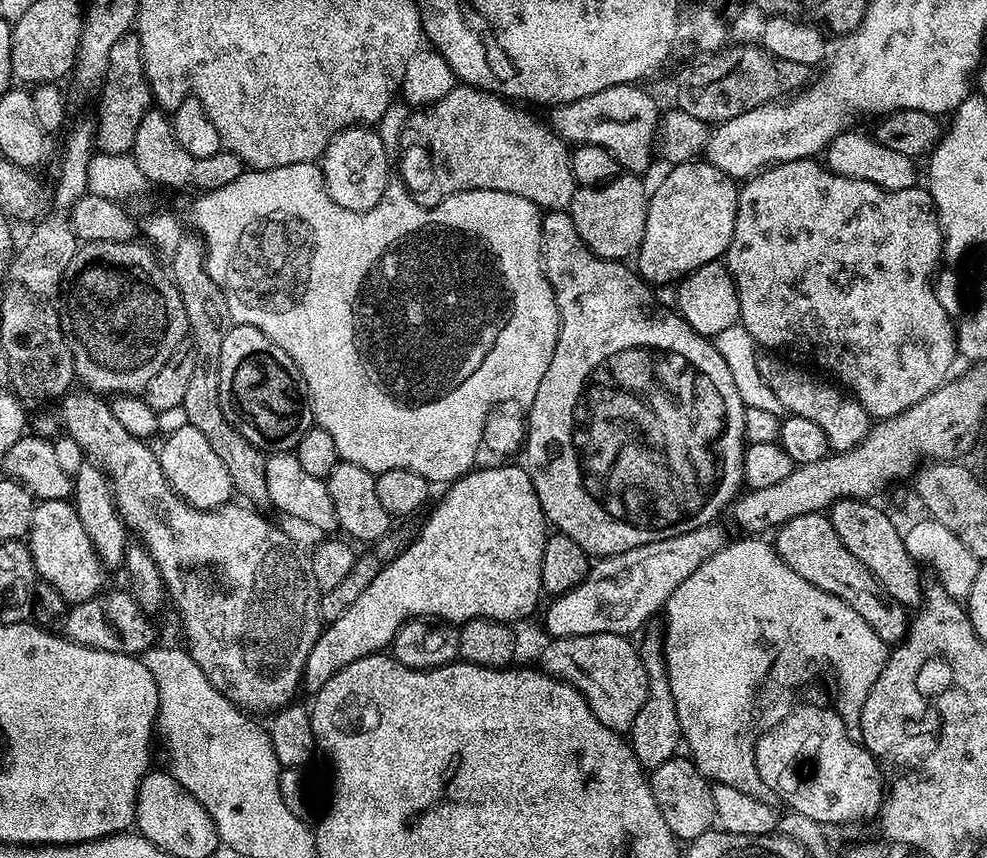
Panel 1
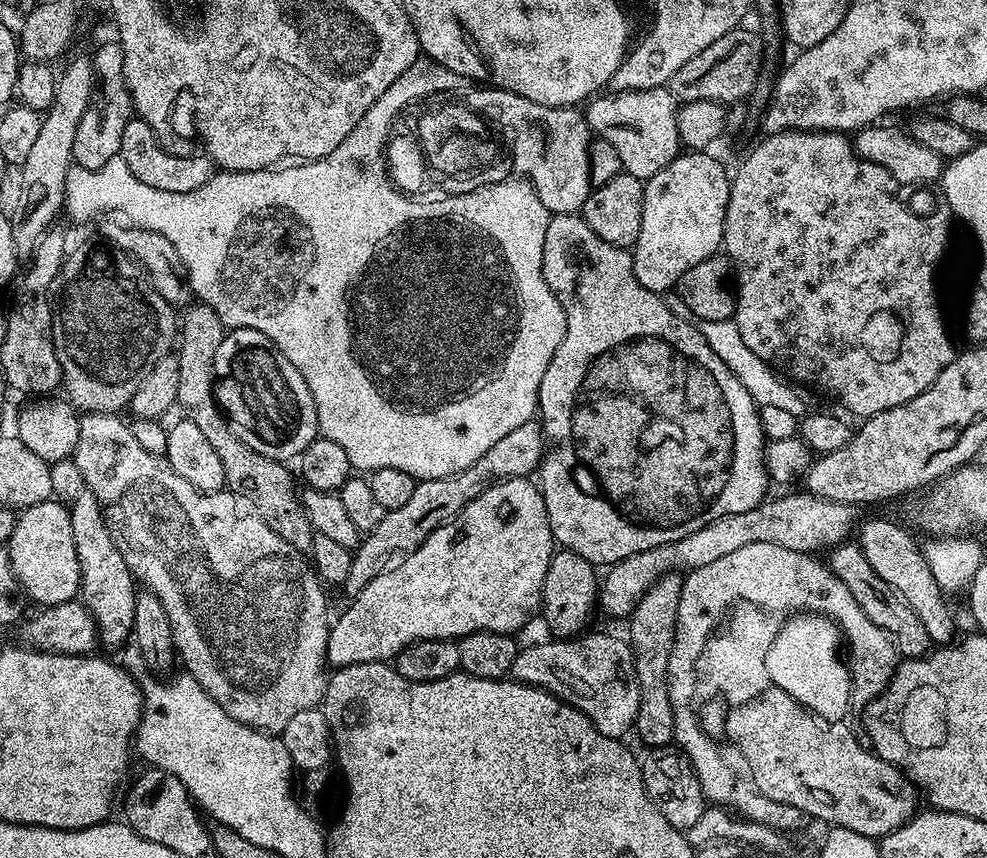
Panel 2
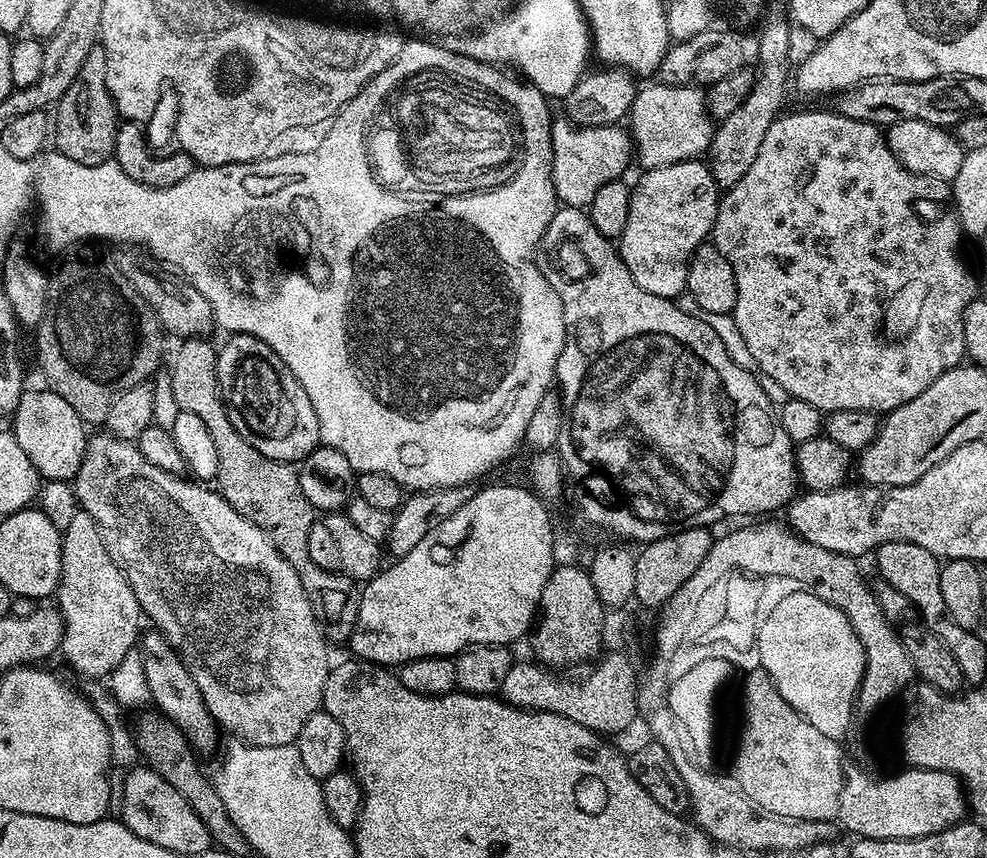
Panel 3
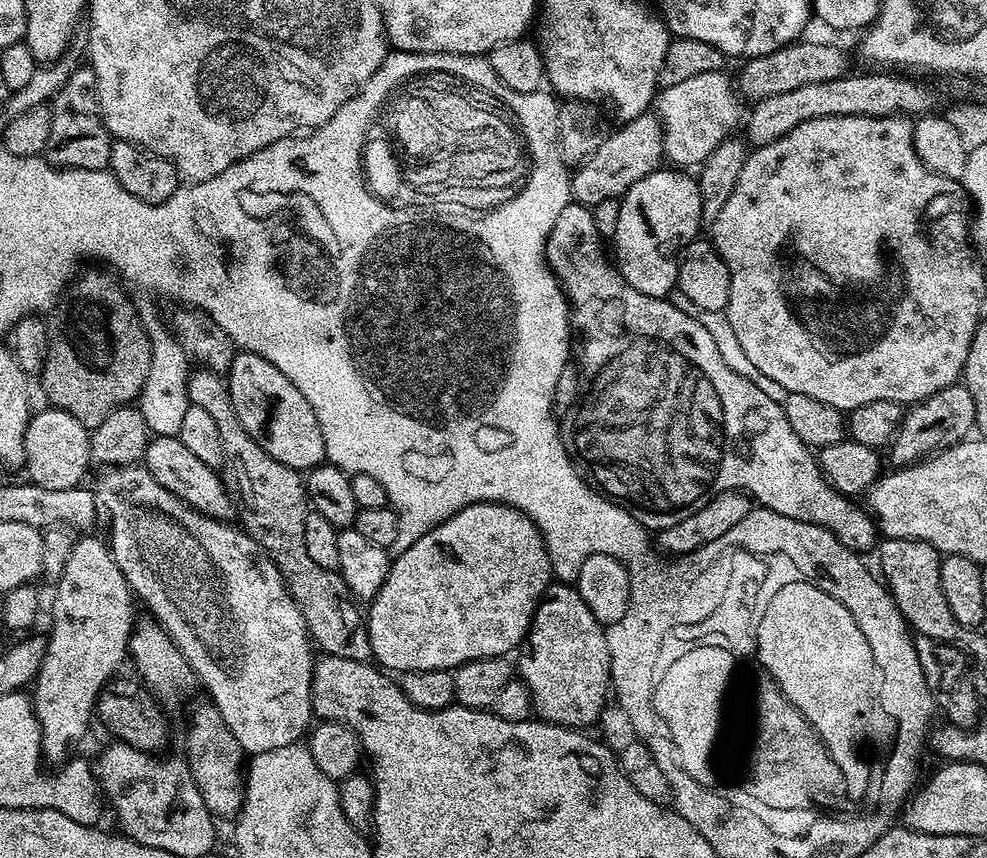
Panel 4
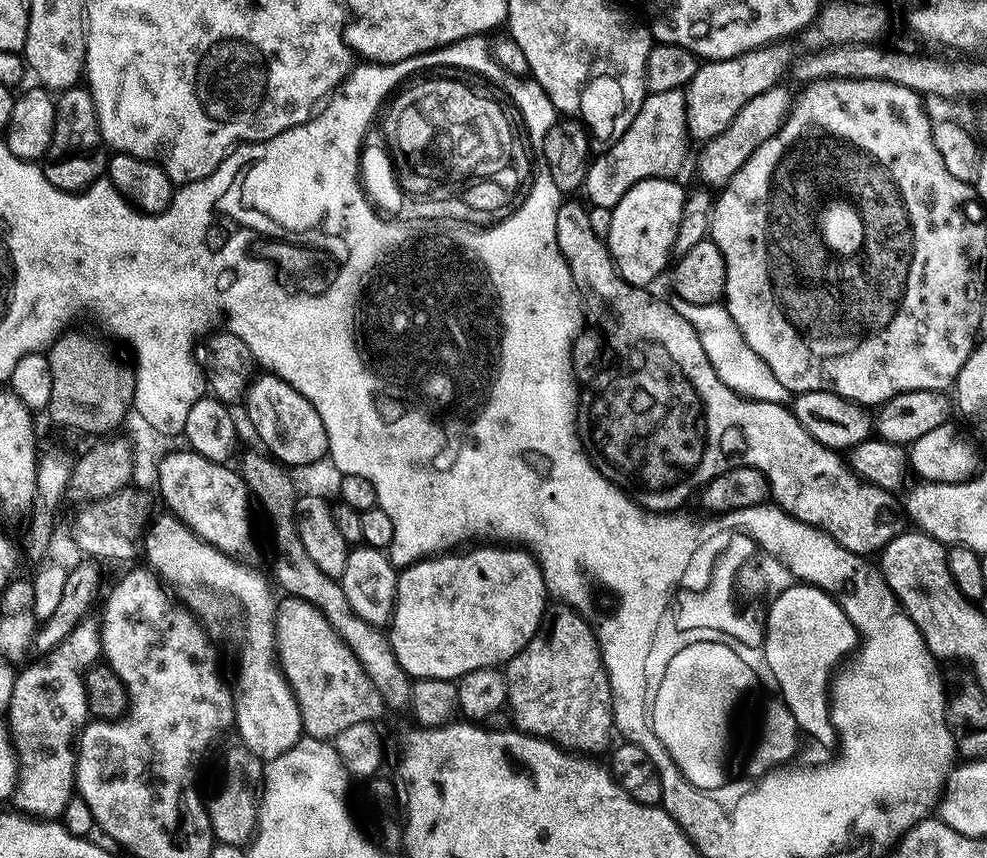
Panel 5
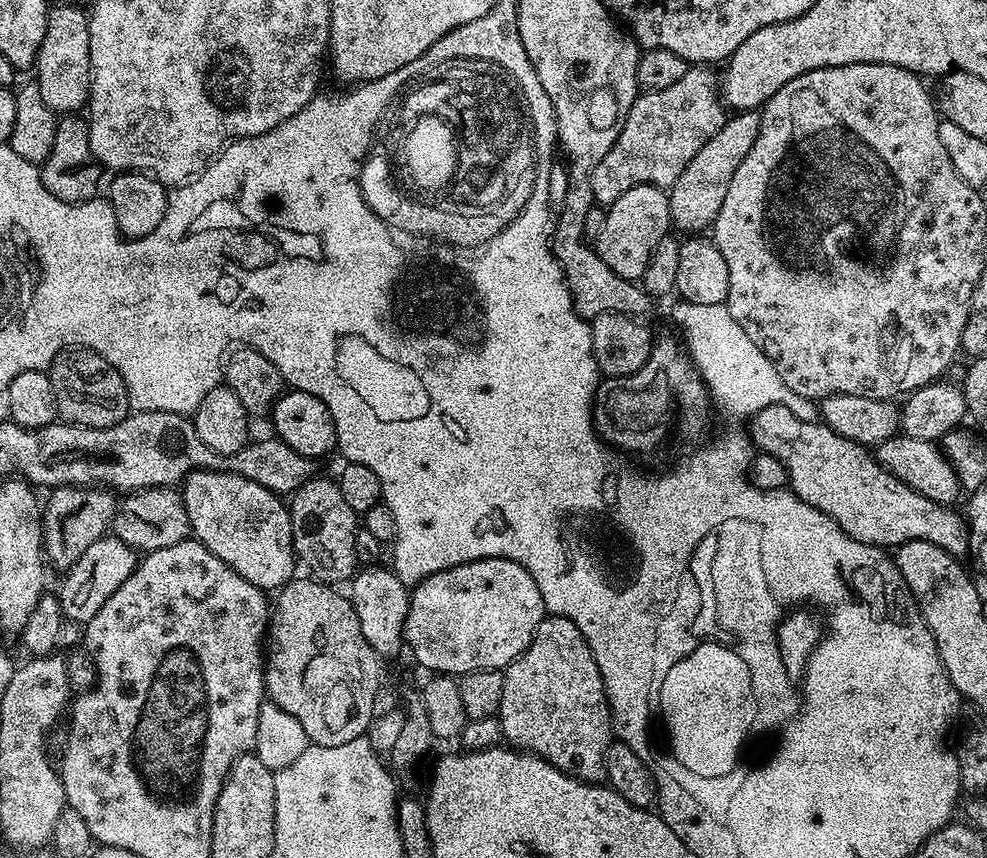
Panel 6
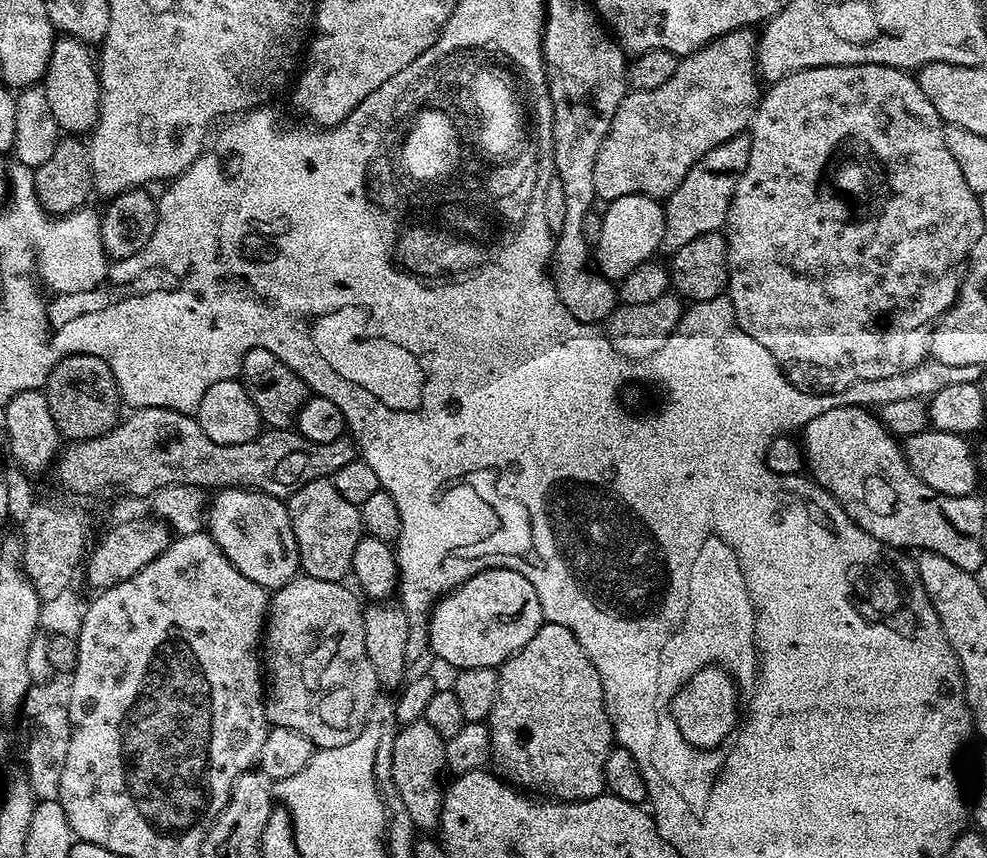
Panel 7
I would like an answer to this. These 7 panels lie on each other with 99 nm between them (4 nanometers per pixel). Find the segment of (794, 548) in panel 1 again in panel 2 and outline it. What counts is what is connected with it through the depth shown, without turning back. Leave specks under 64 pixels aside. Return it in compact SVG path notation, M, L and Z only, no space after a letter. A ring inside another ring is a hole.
M859 543L837 544L835 548L831 549L829 556L832 557L827 557L826 563L832 573L838 578L842 578L842 582L846 584L846 590L850 590L850 594L854 594L858 606L862 606L862 611L866 613L866 618L870 618L870 622L874 622L874 626L878 626L888 635L890 642L896 647L897 653L904 658L927 656L933 643L930 634L926 634L926 626L922 626L918 614L914 614L910 605L886 582L882 582L882 578L878 578L878 574L874 574L874 566L870 566L870 562L866 562L866 554L862 554Z

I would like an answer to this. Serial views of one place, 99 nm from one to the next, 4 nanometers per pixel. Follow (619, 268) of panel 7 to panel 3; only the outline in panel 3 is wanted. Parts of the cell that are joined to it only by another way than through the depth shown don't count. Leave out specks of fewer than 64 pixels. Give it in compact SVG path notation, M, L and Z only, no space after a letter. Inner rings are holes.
M700 158L649 168L643 175L632 188L630 218L626 218L626 230L618 237L618 251L622 262L626 262L626 270L630 270L630 278L634 278L634 282L638 282L646 294L658 294L667 300L676 300L679 292L687 289L688 264L692 261L692 255L696 253L698 245L711 237L722 192L714 182L711 167Z

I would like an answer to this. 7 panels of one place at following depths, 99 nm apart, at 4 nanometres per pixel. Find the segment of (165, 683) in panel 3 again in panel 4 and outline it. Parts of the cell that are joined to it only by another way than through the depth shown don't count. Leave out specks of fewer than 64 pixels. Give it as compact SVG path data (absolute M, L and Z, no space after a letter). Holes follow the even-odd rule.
M203 702L192 712L192 721L188 724L188 753L186 759L192 770L194 786L198 786L198 794L202 794L202 802L213 818L220 816L239 817L240 807L244 804L244 786L246 783L246 753L243 746L234 738L230 726L222 719L222 714L210 702Z

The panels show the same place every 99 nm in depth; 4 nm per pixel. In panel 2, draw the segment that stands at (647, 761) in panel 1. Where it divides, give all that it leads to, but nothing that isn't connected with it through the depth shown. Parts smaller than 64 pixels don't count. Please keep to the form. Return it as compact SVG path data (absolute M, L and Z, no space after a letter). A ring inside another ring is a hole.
M669 574L655 580L644 591L627 617L626 639L632 645L634 670L638 678L640 701L634 725L634 736L645 745L645 749L666 748L673 743L676 734L676 715L672 709L670 687L670 658L675 644L676 624L679 622L679 599L682 598L685 577Z

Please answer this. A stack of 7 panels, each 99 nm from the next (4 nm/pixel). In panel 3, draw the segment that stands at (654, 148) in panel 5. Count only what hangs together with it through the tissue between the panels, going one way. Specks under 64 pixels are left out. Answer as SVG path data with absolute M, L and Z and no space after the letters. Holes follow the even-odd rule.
M567 118L552 121L552 181L556 187L556 199L570 208L587 209L594 194L611 180L619 180L625 174L628 163L634 160L634 141L620 126L585 128Z

